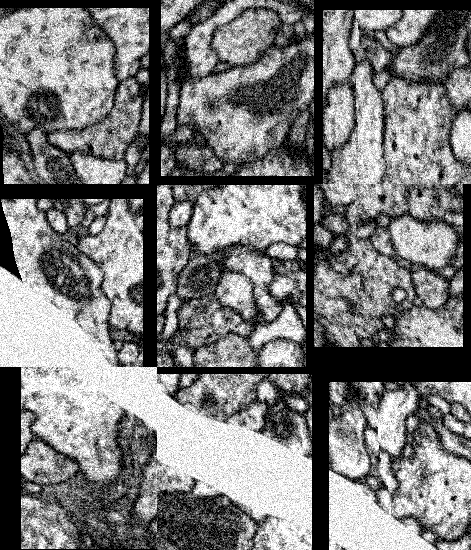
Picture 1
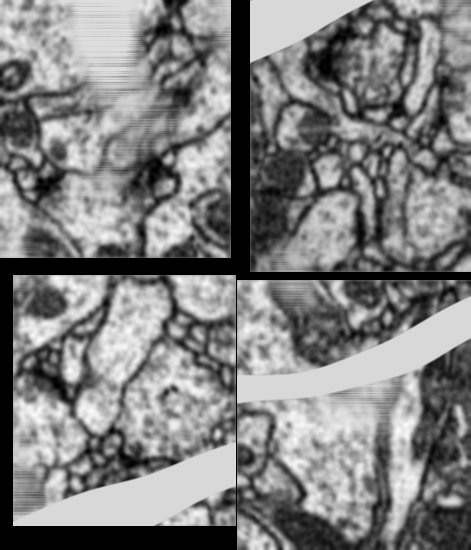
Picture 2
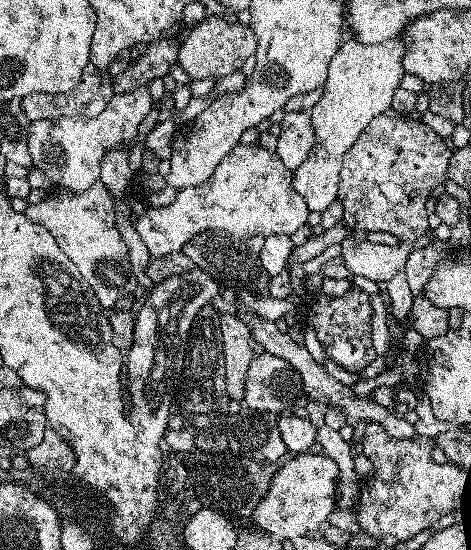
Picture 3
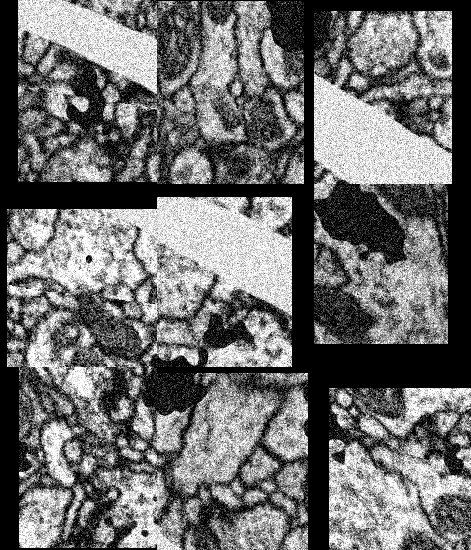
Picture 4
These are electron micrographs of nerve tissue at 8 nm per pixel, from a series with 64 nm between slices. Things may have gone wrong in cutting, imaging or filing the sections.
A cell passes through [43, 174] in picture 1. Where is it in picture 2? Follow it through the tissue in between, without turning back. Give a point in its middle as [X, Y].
[21, 130]

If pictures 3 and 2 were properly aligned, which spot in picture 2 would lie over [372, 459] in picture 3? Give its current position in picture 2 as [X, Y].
[391, 186]

